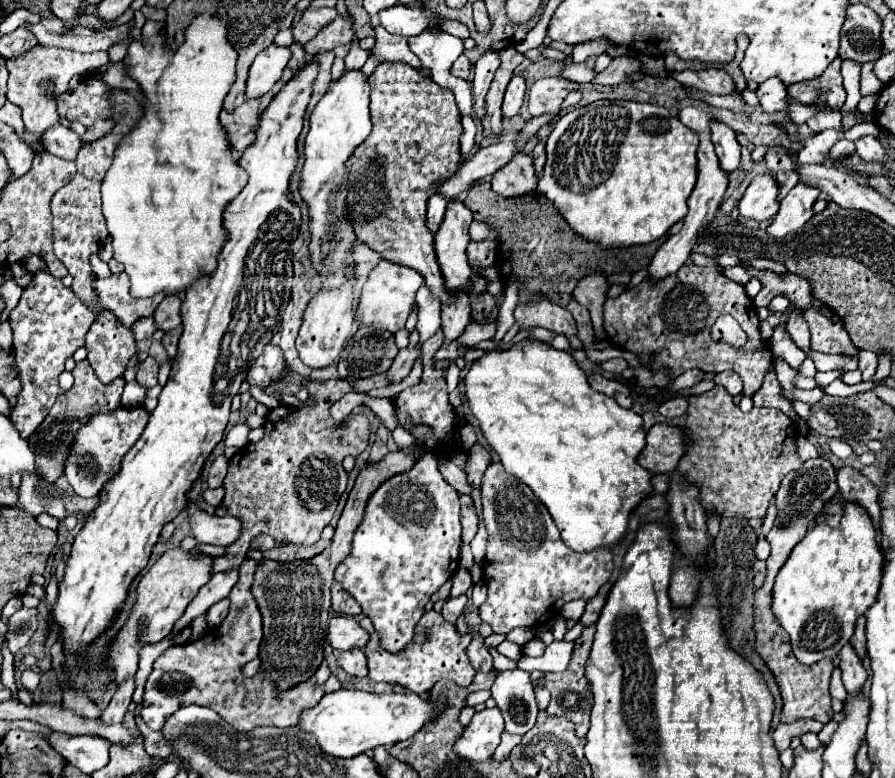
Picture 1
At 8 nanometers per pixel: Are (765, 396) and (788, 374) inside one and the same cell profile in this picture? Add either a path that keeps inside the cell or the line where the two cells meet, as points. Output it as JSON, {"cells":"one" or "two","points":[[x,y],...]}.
{"cells":"two","points":[[774,360],[777,371],[777,378],[778,381],[782,384],[783,388]]}

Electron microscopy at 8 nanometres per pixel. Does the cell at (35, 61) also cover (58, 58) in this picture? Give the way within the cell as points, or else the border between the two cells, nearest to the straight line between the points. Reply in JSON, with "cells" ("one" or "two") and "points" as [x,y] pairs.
{"cells":"one","points":[[47,61]]}

